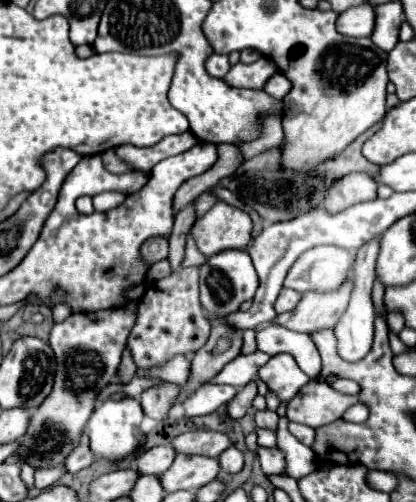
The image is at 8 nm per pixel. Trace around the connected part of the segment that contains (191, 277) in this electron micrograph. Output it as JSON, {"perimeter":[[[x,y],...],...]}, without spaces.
{"perimeter":[[[178,269],[170,277],[152,283],[140,299],[138,321],[128,337],[128,349],[138,369],[160,367],[174,355],[196,353],[208,339],[210,325],[198,301],[198,269]]]}

